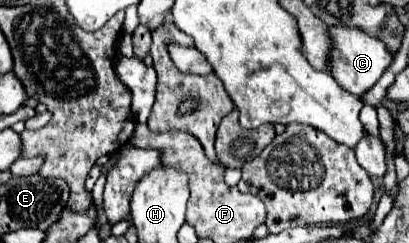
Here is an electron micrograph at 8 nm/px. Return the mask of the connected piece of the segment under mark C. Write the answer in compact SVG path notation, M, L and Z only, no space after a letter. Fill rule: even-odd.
M333 26L331 28L331 38L337 44L335 46L337 50L333 52L331 76L339 82L339 86L343 86L345 90L349 90L355 96L361 96L363 92L373 88L373 84L387 72L387 68L393 62L393 52L387 50L387 46L379 38L373 38L373 36L363 34L359 30Z

